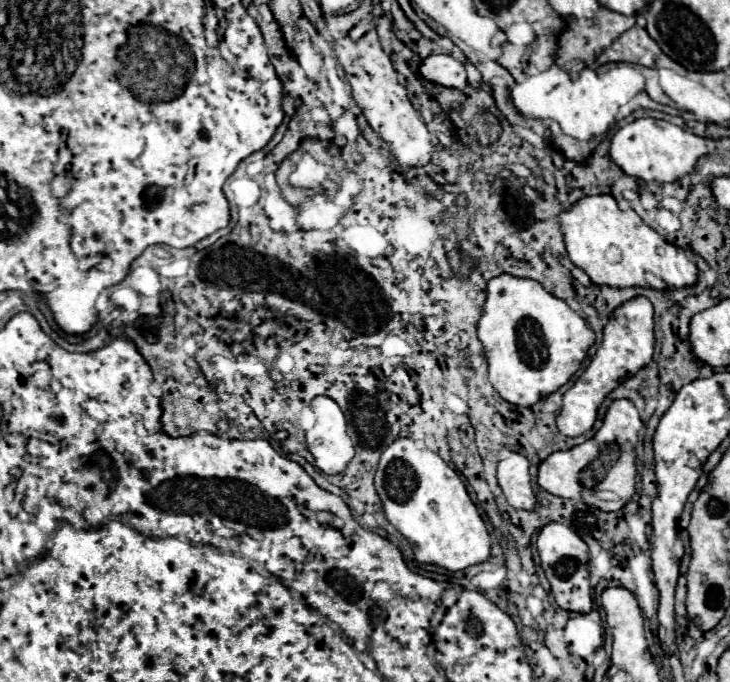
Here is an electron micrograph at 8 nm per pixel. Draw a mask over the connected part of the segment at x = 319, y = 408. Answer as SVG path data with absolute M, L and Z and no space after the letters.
M315 397L313 403L311 403L311 409L315 413L315 427L311 427L307 431L307 449L313 455L315 465L325 475L337 475L337 473L341 473L347 467L347 463L355 455L353 441L347 435L347 421L345 421L343 411L339 409L339 405L333 399L329 399L329 397Z

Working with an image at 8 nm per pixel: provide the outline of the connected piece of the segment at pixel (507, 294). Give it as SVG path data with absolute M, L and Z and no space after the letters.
M499 275L487 283L487 303L479 321L479 339L485 345L491 385L505 401L517 407L533 407L573 377L585 361L589 347L595 343L595 333L583 317L579 317L565 301L547 293L541 283L533 279L517 279L513 275Z

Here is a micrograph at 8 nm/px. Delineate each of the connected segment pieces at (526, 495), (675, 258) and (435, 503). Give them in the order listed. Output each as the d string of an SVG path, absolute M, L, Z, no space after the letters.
M509 453L499 461L497 481L507 499L507 503L515 509L533 509L535 493L531 487L529 461L521 453Z
M595 195L575 203L571 211L559 215L569 259L581 267L595 285L609 287L647 287L645 273L663 279L669 289L697 285L699 269L687 253L671 245L663 235L645 225L633 211L621 211L611 195Z
M413 439L393 441L379 459L375 487L383 501L387 521L411 543L419 563L463 571L489 559L491 539L487 525L469 499L459 475L437 453L419 449Z

